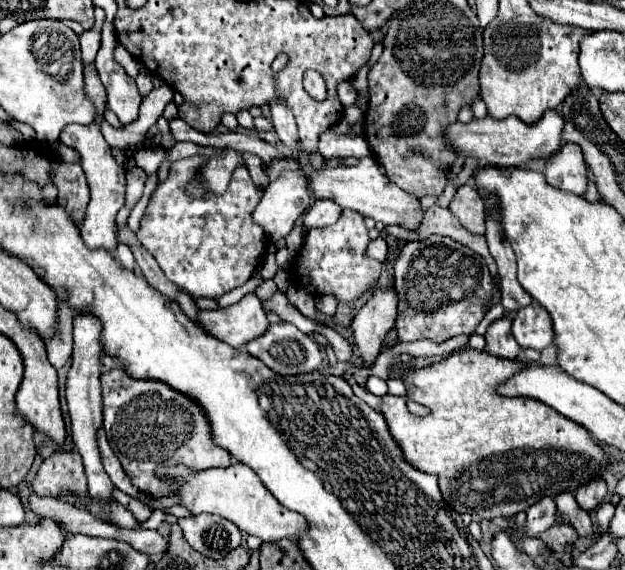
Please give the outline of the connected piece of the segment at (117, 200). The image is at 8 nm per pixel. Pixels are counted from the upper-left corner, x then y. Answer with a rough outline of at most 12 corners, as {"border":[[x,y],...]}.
{"border":[[92,125],[60,141],[82,157],[92,199],[80,225],[90,249],[114,253],[126,169]]}

